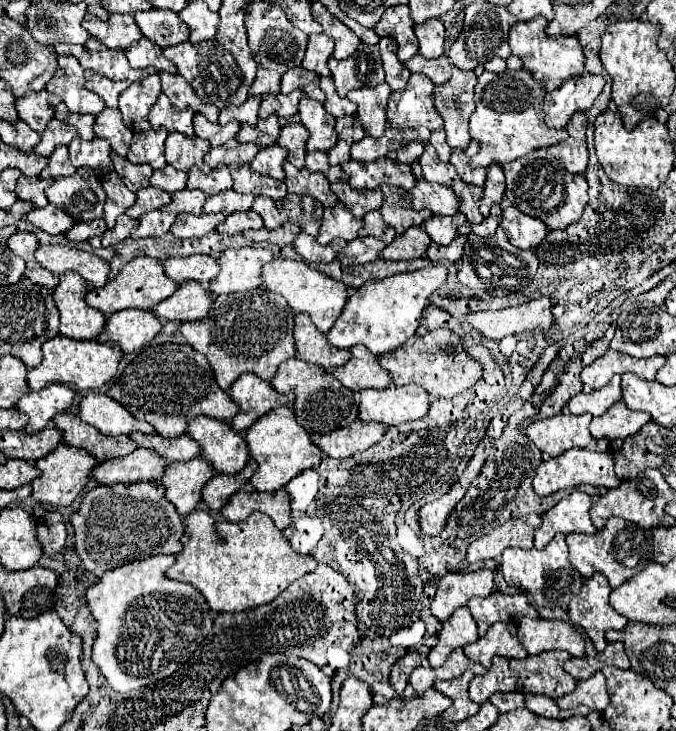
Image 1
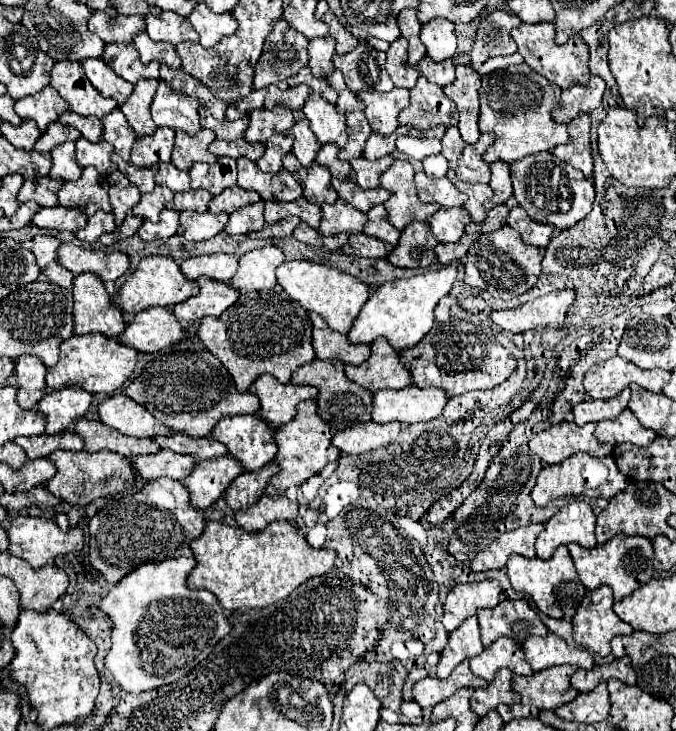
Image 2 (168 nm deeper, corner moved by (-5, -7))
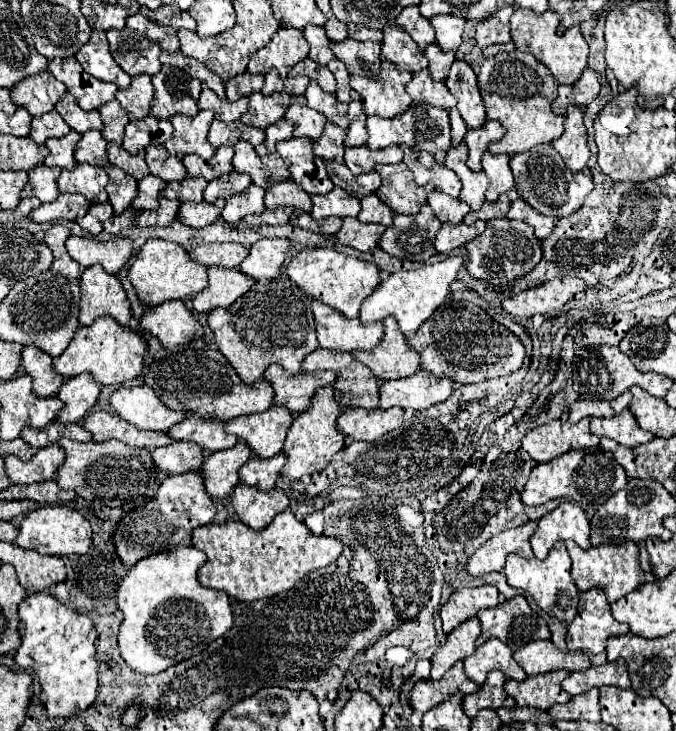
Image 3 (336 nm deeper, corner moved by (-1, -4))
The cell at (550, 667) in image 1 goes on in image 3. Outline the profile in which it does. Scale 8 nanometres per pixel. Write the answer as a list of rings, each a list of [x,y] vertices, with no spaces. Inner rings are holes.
[[[554,671],[554,673],[540,673],[534,677],[526,677],[524,681],[508,679],[504,689],[508,695],[516,699],[518,707],[538,707],[550,709],[556,703],[570,701],[570,695],[562,689],[562,681],[568,677],[570,671]]]

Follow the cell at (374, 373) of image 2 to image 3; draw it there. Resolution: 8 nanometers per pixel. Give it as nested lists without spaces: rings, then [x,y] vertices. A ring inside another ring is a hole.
[[[394,317],[384,319],[384,337],[374,349],[354,351],[352,355],[382,381],[404,379],[420,369],[418,353],[406,345]]]

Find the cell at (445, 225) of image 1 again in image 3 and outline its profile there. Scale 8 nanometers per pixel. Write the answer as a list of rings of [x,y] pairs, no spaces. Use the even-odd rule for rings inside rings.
[[[434,189],[430,195],[428,195],[428,205],[432,207],[434,215],[442,221],[442,223],[452,223],[452,225],[458,225],[462,223],[464,215],[470,211],[470,207],[466,203],[462,203],[460,199],[454,199],[438,189]]]

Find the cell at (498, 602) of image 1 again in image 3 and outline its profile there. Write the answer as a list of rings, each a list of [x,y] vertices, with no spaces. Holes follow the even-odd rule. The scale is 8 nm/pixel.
[[[524,595],[500,603],[494,609],[478,611],[482,623],[482,635],[476,645],[482,645],[490,637],[498,637],[510,649],[518,651],[522,645],[538,639],[550,639],[548,623],[532,611]]]

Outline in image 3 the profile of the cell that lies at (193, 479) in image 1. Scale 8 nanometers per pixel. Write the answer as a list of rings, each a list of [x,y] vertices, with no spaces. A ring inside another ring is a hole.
[[[238,441],[232,449],[208,455],[200,467],[206,493],[210,497],[228,495],[238,483],[238,469],[250,459],[250,455],[252,451],[242,441]]]

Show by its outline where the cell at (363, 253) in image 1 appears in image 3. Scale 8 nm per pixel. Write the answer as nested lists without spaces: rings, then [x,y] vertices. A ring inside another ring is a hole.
[[[344,219],[342,229],[336,233],[338,241],[346,247],[358,249],[358,251],[374,251],[378,247],[378,241],[382,237],[386,227],[372,225],[372,223],[360,223],[358,219]]]

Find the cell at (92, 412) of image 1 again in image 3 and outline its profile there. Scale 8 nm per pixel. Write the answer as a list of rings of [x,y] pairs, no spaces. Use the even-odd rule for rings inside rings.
[[[120,387],[110,397],[110,407],[122,419],[130,421],[138,429],[150,431],[166,431],[172,425],[180,423],[186,413],[170,411],[162,405],[150,387]]]

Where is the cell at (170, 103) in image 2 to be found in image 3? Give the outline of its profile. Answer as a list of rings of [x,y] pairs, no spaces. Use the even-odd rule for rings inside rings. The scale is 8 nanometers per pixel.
[[[162,65],[162,71],[152,75],[154,101],[150,113],[156,119],[170,119],[176,113],[194,117],[198,113],[196,101],[202,91],[202,83],[192,79],[184,69]]]

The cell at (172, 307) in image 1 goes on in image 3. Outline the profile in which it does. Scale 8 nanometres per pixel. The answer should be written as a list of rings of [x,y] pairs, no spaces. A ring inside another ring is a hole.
[[[208,269],[208,287],[202,289],[194,299],[196,313],[208,313],[216,307],[230,307],[242,293],[252,287],[252,279],[238,269]]]

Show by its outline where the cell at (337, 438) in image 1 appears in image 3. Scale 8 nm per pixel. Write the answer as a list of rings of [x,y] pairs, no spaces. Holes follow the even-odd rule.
[[[344,409],[338,417],[338,431],[356,441],[376,441],[402,425],[404,411],[394,409]]]

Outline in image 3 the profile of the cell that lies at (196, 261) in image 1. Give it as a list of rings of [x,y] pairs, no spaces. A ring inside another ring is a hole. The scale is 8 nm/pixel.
[[[210,243],[210,245],[198,245],[188,251],[192,261],[198,261],[206,267],[238,267],[246,255],[248,249],[242,247],[240,243]]]

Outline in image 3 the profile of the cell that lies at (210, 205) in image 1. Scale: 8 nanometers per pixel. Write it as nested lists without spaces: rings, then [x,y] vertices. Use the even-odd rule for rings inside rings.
[[[228,173],[224,177],[218,177],[214,181],[208,183],[208,187],[204,189],[204,201],[206,203],[214,203],[216,199],[228,199],[232,197],[234,193],[242,193],[246,187],[250,187],[250,177],[242,175],[242,173]]]

